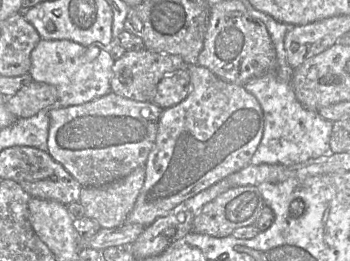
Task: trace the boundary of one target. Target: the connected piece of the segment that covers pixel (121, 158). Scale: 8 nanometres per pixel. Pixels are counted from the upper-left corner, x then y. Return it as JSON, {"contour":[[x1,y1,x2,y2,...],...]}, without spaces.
{"contour":[[110,92,81,105,54,106,49,112,48,153,82,187,106,186,144,166,164,109,151,101,134,101]]}

